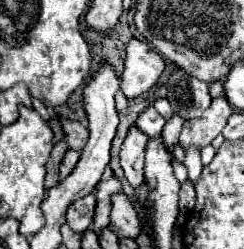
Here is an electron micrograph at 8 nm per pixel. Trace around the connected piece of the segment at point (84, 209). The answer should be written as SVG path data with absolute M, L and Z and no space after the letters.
M94 193L82 197L82 199L76 199L68 211L66 211L66 221L68 225L72 227L72 231L76 233L84 233L88 229L88 225L92 223L92 217L94 217L94 207L96 207L96 197Z

